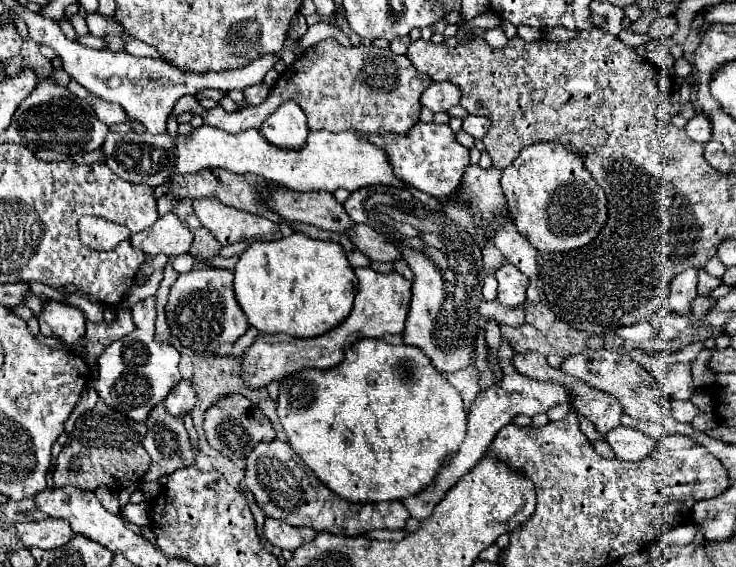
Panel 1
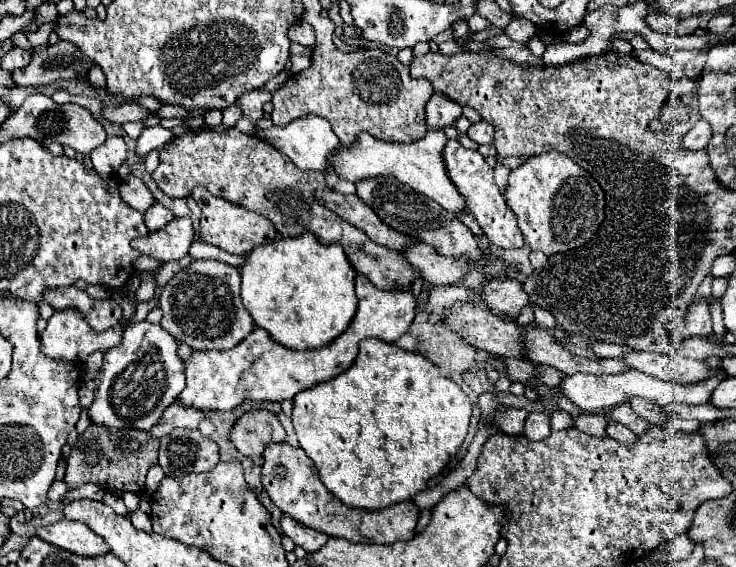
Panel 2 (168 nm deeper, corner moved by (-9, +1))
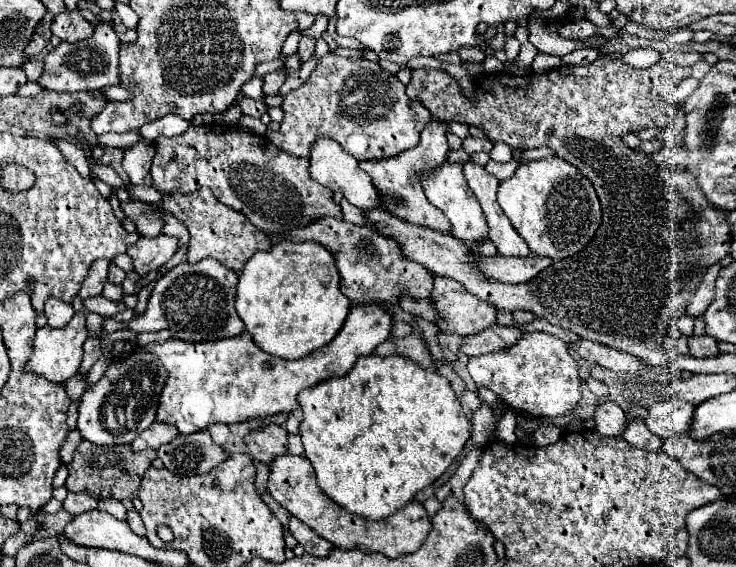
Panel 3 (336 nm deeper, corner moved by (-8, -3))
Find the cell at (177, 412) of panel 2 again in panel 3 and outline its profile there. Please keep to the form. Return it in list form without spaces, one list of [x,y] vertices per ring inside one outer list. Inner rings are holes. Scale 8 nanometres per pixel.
[[[152,424],[148,430],[144,430],[134,442],[132,442],[132,450],[140,452],[144,448],[160,448],[162,444],[168,444],[170,440],[174,440],[178,434],[176,430],[172,430],[172,426],[160,426],[160,424]]]

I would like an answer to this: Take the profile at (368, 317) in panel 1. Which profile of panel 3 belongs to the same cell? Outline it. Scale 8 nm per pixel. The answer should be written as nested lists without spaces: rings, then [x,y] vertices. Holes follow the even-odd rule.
[[[354,306],[332,342],[292,362],[264,354],[258,346],[252,346],[252,338],[248,338],[248,334],[214,342],[184,342],[170,338],[164,342],[138,346],[136,352],[156,354],[168,372],[160,394],[156,420],[174,426],[180,434],[194,434],[216,422],[236,424],[298,410],[300,390],[326,378],[348,374],[358,356],[372,354],[380,342],[388,340],[390,328],[392,318],[384,308]]]

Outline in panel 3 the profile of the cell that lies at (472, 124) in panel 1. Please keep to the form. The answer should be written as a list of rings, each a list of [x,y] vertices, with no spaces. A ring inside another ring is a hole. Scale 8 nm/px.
[[[468,136],[462,144],[462,150],[466,150],[468,154],[474,154],[474,152],[490,152],[492,144],[488,140],[480,140],[480,138],[472,138]]]

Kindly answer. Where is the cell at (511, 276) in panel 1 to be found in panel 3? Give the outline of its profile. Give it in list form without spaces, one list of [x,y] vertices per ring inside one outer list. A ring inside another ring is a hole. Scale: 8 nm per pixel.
[[[444,276],[434,278],[434,310],[438,314],[440,334],[474,334],[484,326],[496,324],[496,308],[484,300],[478,300],[460,282]]]

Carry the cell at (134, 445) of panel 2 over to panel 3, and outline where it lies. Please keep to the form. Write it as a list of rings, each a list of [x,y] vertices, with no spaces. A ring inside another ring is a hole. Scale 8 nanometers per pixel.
[[[80,442],[74,450],[74,458],[68,464],[68,492],[86,492],[98,500],[116,498],[116,500],[134,500],[138,498],[138,484],[152,460],[156,458],[156,450],[132,452],[130,446],[96,446],[92,442]]]

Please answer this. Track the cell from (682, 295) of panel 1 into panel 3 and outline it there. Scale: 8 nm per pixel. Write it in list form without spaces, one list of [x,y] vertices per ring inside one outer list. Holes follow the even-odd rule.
[[[690,336],[688,346],[690,346],[690,354],[694,358],[712,358],[712,356],[720,354],[718,342],[714,338],[708,338],[708,336],[700,336],[700,338]]]

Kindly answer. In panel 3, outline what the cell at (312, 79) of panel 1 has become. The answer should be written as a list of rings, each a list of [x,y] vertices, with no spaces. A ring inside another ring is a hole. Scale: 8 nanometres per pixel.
[[[326,54],[318,60],[318,66],[312,70],[310,78],[296,90],[288,92],[282,102],[284,120],[280,122],[280,132],[268,134],[270,142],[274,142],[280,150],[290,152],[294,156],[310,156],[312,144],[318,138],[332,138],[336,140],[344,152],[352,154],[356,160],[378,160],[396,156],[408,148],[414,148],[420,132],[432,120],[428,110],[420,106],[420,102],[410,102],[404,84],[392,76],[384,74],[384,70],[366,58],[340,58],[336,54]]]

